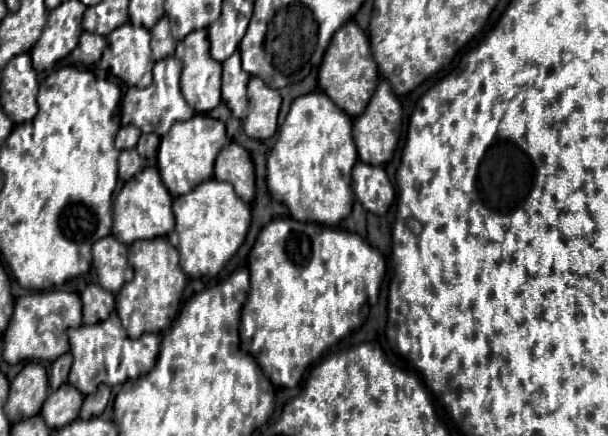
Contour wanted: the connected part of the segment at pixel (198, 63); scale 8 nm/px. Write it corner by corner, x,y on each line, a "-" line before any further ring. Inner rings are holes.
199,29
189,33
183,41
177,43
177,57
183,63
181,71
181,93
185,101
199,113
207,113
221,103
221,63
213,61
209,55
207,29

